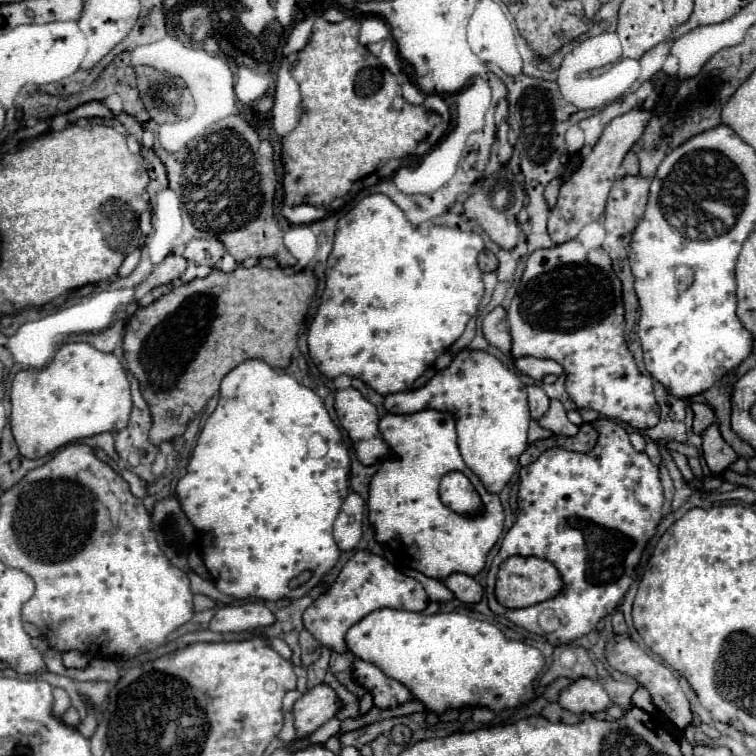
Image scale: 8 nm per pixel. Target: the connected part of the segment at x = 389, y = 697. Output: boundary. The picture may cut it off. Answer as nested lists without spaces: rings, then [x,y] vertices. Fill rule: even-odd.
[[[356,657],[352,663],[352,669],[354,669],[352,679],[358,681],[372,695],[376,707],[394,709],[394,707],[406,703],[408,699],[412,699],[412,693],[408,687],[386,677],[376,665],[366,663]]]

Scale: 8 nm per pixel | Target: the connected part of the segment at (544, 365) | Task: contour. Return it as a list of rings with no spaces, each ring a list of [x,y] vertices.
[[[518,357],[514,359],[514,365],[516,369],[526,375],[526,377],[532,377],[536,381],[540,381],[544,375],[548,373],[554,373],[554,375],[562,375],[564,369],[552,361],[552,359],[536,359],[536,357]]]

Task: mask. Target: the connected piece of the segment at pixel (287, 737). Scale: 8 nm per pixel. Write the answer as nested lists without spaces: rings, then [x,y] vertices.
[[[288,711],[286,713],[286,721],[284,721],[284,729],[280,731],[280,739],[282,741],[286,741],[286,743],[292,743],[294,739],[296,739],[296,731],[294,731],[294,725],[292,725],[292,721],[294,721],[294,717],[292,717],[292,713]]]

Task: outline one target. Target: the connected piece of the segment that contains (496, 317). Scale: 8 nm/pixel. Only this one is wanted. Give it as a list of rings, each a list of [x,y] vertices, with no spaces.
[[[496,307],[492,309],[484,321],[482,321],[482,331],[484,337],[490,345],[498,347],[506,357],[512,359],[510,349],[512,349],[512,337],[510,337],[510,327],[508,327],[508,319],[506,319],[506,311],[504,307]]]

